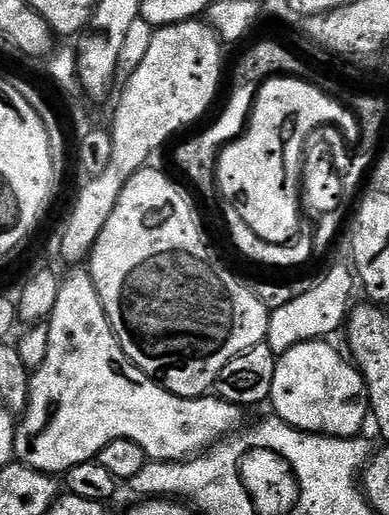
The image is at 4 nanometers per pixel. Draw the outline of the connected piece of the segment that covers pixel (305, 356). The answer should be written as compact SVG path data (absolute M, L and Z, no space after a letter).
M327 340L302 342L289 348L289 352L278 355L269 406L275 409L272 410L274 417L288 422L295 430L303 430L307 434L322 434L329 438L353 438L362 435L363 425L369 422L367 385L358 369L346 357L343 359L331 344Z

